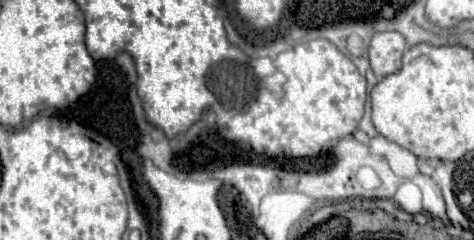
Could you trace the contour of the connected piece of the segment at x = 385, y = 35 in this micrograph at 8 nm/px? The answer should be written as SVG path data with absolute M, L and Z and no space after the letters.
M380 32L370 40L368 54L370 66L378 78L398 72L402 64L402 54L406 50L406 40L398 32Z

